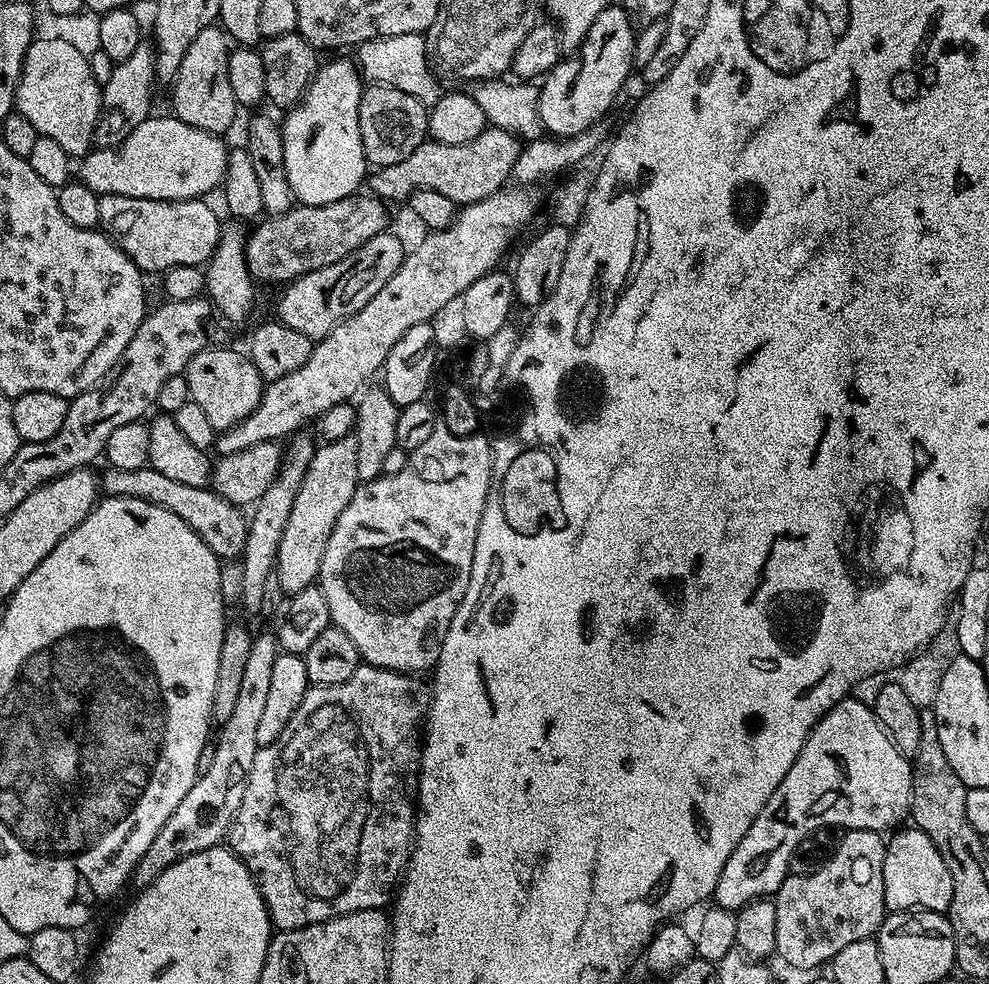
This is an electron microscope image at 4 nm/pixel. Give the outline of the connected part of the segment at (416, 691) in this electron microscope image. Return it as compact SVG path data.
M361 663L346 682L338 686L312 686L302 698L294 718L286 722L286 730L278 734L274 742L257 747L254 766L250 766L248 779L244 781L244 793L226 837L227 847L250 870L254 882L264 899L273 929L289 932L295 928L305 928L320 924L347 912L361 912L367 908L383 909L384 903L393 895L402 873L405 871L410 849L414 843L414 797L416 777L420 770L420 749L422 747L422 725L426 719L430 688L419 675L395 672L379 668L373 664Z

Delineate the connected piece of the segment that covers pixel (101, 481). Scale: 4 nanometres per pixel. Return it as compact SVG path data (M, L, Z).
M111 466L105 469L98 476L98 484L105 497L129 496L144 500L147 504L162 506L178 514L178 518L182 518L182 522L186 522L186 526L190 526L190 530L194 530L194 534L198 534L198 538L202 538L202 542L206 542L206 546L210 546L221 561L232 562L243 557L249 517L245 513L243 516L237 505L219 496L211 487L185 486L182 482L166 478L166 474L158 474L158 470L150 466L138 470L118 470Z

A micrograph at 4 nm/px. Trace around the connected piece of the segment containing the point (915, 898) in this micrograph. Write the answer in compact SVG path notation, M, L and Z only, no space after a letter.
M904 826L895 833L893 840L887 841L884 849L884 865L882 878L884 879L884 906L889 913L894 912L938 912L947 913L952 897L952 875L942 858L940 851L926 838L926 834L918 827Z

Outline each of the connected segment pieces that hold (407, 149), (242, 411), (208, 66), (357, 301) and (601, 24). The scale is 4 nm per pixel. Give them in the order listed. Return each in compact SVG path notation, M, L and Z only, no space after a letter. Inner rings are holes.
M375 84L365 87L360 95L358 126L362 130L362 150L369 165L376 168L394 166L422 146L428 135L428 108L418 98L389 84Z
M215 346L203 348L182 373L190 386L191 403L203 410L217 433L232 428L239 420L245 420L259 406L266 387L266 381L258 374L251 359L243 351L240 352Z
M219 26L202 30L202 34L198 34L198 38L190 42L190 50L186 50L186 58L182 58L182 66L178 66L176 79L170 84L171 111L182 122L198 130L217 134L224 134L224 131L235 122L238 105L233 92L230 91L229 51L229 37Z
M392 230L378 233L346 258L291 281L276 304L279 323L290 326L290 330L298 330L298 334L306 334L313 342L323 340L336 324L362 310L362 306L366 306L366 302L394 278L405 255L405 249L400 249L400 240Z
M623 7L607 8L594 18L594 26L579 48L553 66L539 85L540 123L545 133L556 138L577 136L605 119L608 107L628 80L628 71L634 68L636 35L634 21Z

